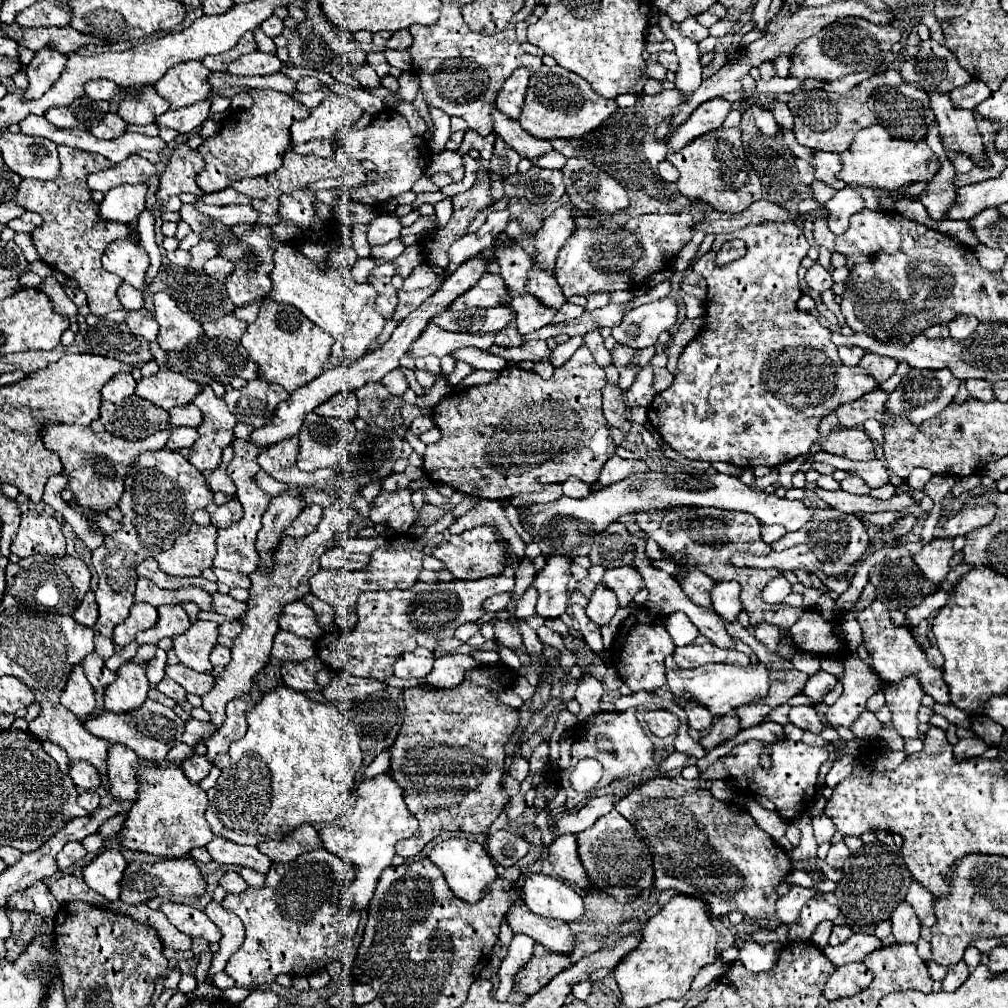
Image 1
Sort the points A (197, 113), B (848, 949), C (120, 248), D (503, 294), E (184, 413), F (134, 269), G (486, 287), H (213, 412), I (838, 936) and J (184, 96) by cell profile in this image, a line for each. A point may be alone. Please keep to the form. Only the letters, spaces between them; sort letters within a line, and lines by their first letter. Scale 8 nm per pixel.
A
B
C F
D G
E
H
I
J

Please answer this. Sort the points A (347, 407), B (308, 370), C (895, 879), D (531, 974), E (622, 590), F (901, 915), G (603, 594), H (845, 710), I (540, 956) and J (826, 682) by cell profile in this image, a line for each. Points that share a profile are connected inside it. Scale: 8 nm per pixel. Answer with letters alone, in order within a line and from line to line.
A
B
C
D I
E
F
G
H
J

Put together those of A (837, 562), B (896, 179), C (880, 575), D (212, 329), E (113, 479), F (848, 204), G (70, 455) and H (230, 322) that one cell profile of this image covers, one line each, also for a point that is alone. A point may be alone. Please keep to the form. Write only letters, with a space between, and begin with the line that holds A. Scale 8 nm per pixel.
A
B
C
D H
E G
F

